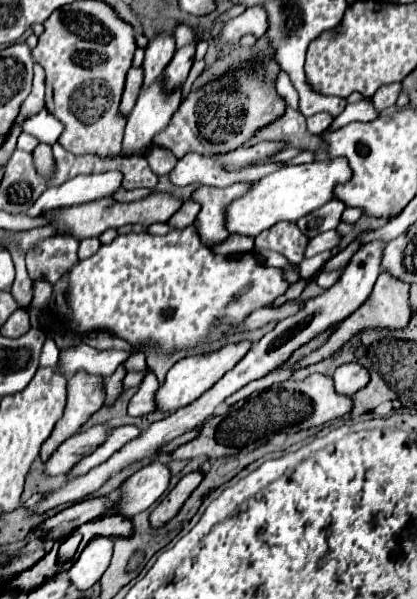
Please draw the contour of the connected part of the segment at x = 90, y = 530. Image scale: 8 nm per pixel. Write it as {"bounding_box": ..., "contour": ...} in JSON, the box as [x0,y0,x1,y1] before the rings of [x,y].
{"bounding_box":[74,515,132,557],"contour":[[[104,515],[98,521],[90,521],[84,523],[82,527],[78,527],[74,533],[80,533],[82,540],[78,545],[76,557],[80,555],[82,549],[86,547],[86,543],[96,537],[96,535],[112,535],[112,537],[126,537],[132,531],[132,523],[128,519],[124,519],[122,515]]]}

